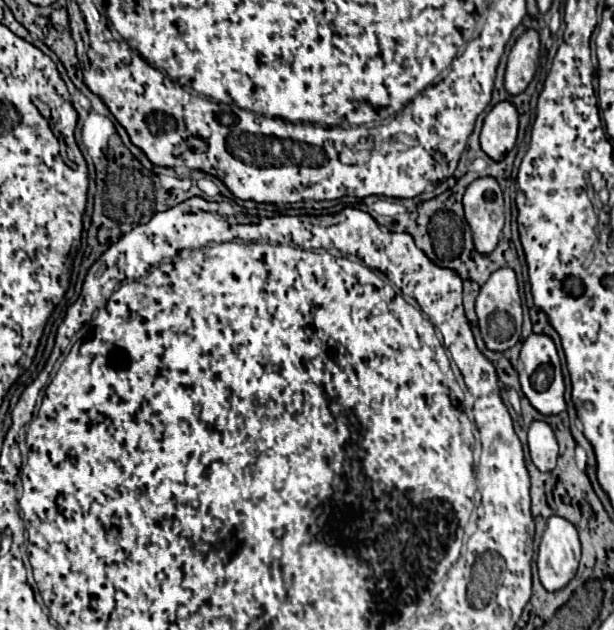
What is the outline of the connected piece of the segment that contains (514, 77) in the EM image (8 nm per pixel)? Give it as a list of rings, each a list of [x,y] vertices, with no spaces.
[[[526,29],[514,43],[506,65],[506,91],[510,95],[522,93],[534,77],[540,51],[540,37],[536,29]]]

